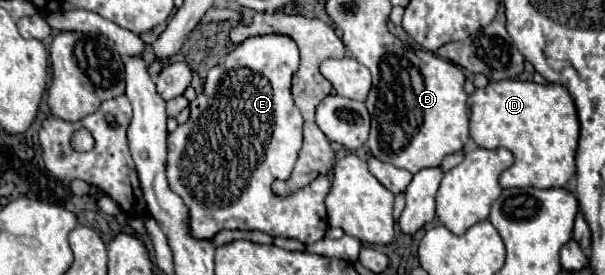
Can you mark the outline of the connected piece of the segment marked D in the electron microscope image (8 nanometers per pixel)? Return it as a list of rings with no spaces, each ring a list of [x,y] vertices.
[[[500,80],[476,90],[468,104],[472,108],[470,138],[482,148],[508,148],[516,158],[500,176],[502,188],[564,188],[574,176],[580,122],[566,86]]]

